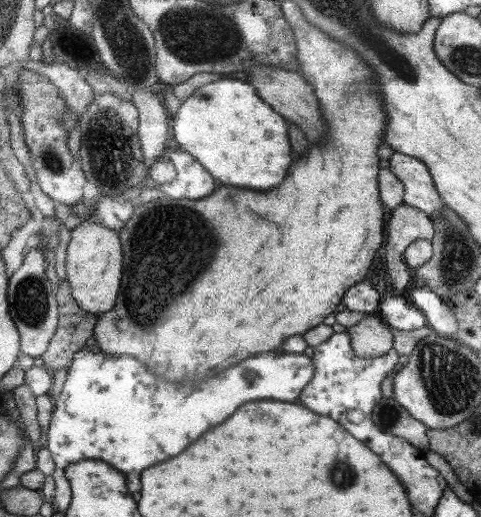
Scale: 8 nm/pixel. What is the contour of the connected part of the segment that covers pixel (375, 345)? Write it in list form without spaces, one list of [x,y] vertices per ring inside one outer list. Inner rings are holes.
[[[374,312],[375,315],[368,316],[362,319],[356,326],[352,326],[347,331],[350,337],[353,338],[354,352],[357,352],[358,356],[369,358],[384,356],[393,349],[394,336],[393,333],[388,330],[387,324],[380,319],[380,315]]]

